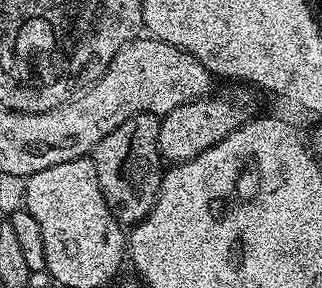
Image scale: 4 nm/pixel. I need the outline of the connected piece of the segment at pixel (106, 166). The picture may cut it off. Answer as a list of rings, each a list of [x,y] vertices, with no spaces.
[[[159,115],[130,117],[122,121],[114,133],[102,137],[102,141],[98,141],[90,153],[94,169],[98,169],[98,185],[102,185],[102,197],[106,197],[110,213],[114,213],[121,225],[141,223],[156,204],[162,178],[160,146],[156,144],[160,121]]]

